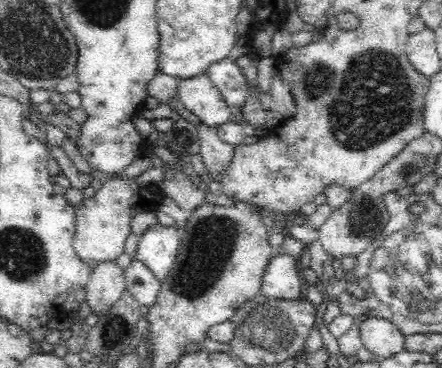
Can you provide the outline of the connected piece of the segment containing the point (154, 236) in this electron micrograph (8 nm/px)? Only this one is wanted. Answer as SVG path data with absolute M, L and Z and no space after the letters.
M159 223L138 236L136 259L148 267L159 282L165 282L179 253L180 236L175 226Z

